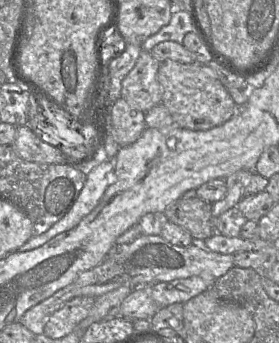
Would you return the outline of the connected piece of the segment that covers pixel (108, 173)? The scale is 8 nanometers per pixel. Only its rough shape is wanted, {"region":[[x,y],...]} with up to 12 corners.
{"region":[[115,158],[87,174],[68,213],[49,230],[16,251],[43,246],[76,227],[99,204],[115,181]]}

